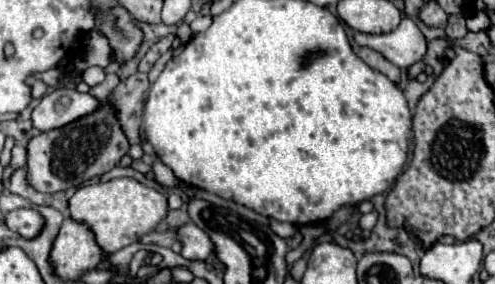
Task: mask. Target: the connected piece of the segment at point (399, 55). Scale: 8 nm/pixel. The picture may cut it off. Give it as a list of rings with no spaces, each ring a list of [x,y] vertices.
[[[403,18],[393,32],[379,36],[355,32],[354,39],[359,46],[367,46],[381,52],[397,68],[413,66],[415,62],[423,60],[427,52],[427,40],[411,18]]]

